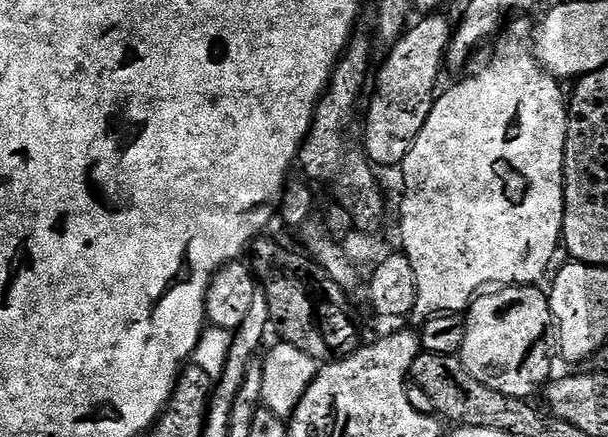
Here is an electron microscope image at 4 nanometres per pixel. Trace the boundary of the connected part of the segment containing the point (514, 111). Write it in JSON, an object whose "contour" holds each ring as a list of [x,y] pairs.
{"contour":[[[519,16],[512,21],[510,25],[502,31],[501,37],[498,39],[499,47],[495,50],[495,55],[491,58],[491,63],[484,68],[480,74],[475,74],[472,78],[467,78],[464,82],[459,82],[456,86],[451,86],[447,91],[440,93],[436,97],[433,108],[429,112],[429,120],[425,120],[425,128],[421,128],[421,132],[417,136],[417,140],[413,144],[413,148],[409,148],[409,156],[405,156],[401,167],[403,173],[403,203],[399,206],[399,238],[403,241],[401,246],[402,253],[406,254],[409,264],[413,264],[413,272],[417,276],[417,300],[415,301],[415,314],[422,317],[423,320],[434,318],[435,315],[462,315],[467,307],[471,305],[473,299],[484,288],[502,288],[504,286],[533,286],[542,283],[542,278],[548,277],[549,271],[552,269],[551,261],[555,258],[555,253],[561,250],[561,239],[563,237],[563,153],[567,147],[567,112],[569,109],[568,103],[565,101],[565,90],[561,87],[560,79],[554,78],[553,75],[544,70],[539,65],[539,59],[535,57],[533,49],[533,22],[530,22],[530,17]]]}

